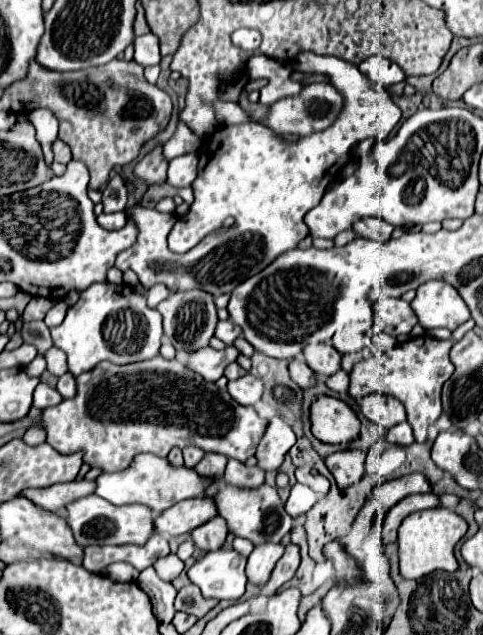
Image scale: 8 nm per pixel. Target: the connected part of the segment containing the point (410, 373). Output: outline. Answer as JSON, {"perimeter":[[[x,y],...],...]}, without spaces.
{"perimeter":[[[423,335],[417,339],[409,339],[405,343],[399,343],[391,351],[383,355],[375,355],[369,361],[359,361],[355,363],[351,371],[349,395],[353,399],[361,399],[371,393],[383,393],[383,395],[395,397],[407,409],[407,423],[413,427],[415,441],[425,443],[429,425],[433,425],[443,413],[441,387],[453,375],[453,363],[449,361],[451,345],[453,345],[451,339],[443,341],[431,335]]]}

